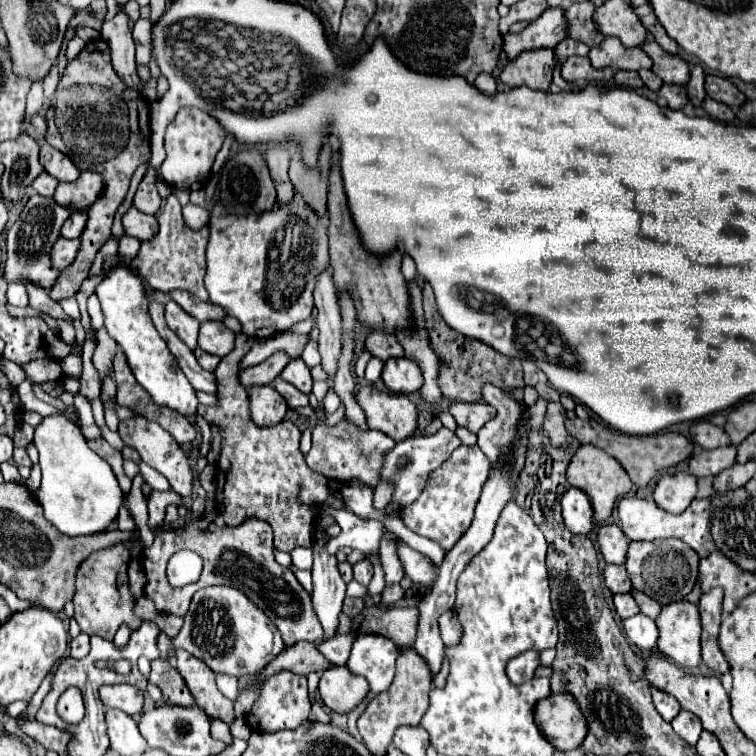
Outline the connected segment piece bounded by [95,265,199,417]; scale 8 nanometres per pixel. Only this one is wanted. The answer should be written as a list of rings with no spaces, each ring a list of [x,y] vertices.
[[[117,265],[109,271],[109,275],[97,285],[97,297],[101,303],[101,311],[105,315],[105,329],[123,349],[127,363],[143,389],[149,391],[155,403],[165,405],[169,409],[179,411],[185,417],[193,417],[197,411],[197,397],[191,383],[185,379],[177,361],[173,359],[169,347],[159,337],[151,317],[149,317],[149,299],[145,295],[145,287],[141,277],[129,269],[129,265]]]

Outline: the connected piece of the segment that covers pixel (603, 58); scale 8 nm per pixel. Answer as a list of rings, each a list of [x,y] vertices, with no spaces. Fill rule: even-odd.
[[[605,37],[597,47],[593,47],[589,51],[589,59],[595,69],[613,67],[615,71],[619,71],[619,69],[639,71],[639,69],[651,67],[649,55],[645,55],[639,47],[637,49],[623,47],[617,37]]]

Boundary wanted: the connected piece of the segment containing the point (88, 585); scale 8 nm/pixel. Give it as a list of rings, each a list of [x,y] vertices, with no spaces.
[[[113,545],[105,551],[93,553],[83,560],[77,567],[77,597],[75,597],[75,621],[79,623],[81,631],[87,635],[99,635],[103,639],[113,639],[117,629],[125,623],[129,631],[139,629],[143,623],[135,613],[135,597],[129,589],[127,579],[127,563],[131,555],[125,545]]]

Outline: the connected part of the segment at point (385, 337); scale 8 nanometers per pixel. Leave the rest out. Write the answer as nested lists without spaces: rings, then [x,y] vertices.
[[[371,331],[371,335],[365,341],[365,349],[383,361],[389,357],[397,357],[397,343],[393,341],[393,335],[383,333],[383,331]]]

